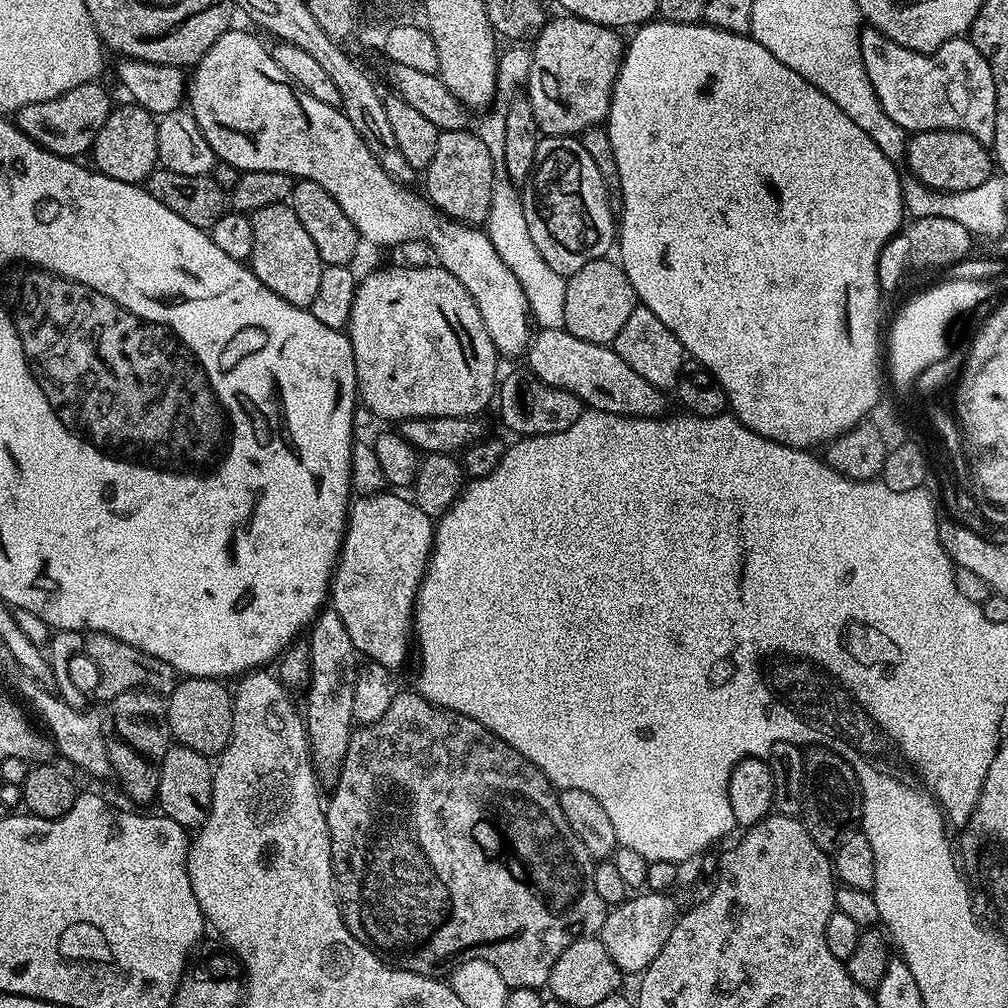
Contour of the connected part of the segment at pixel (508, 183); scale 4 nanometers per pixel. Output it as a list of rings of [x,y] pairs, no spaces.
[[[503,111],[483,113],[478,127],[478,135],[482,142],[486,142],[486,150],[490,150],[492,165],[496,171],[496,181],[490,194],[490,214],[486,221],[486,231],[490,242],[494,242],[494,250],[498,250],[498,258],[506,262],[506,267],[512,271],[514,278],[518,278],[522,286],[522,294],[526,294],[528,314],[532,317],[535,327],[563,328],[566,318],[566,286],[568,281],[558,270],[546,266],[546,258],[538,254],[538,246],[530,239],[530,229],[526,226],[526,210],[521,191],[513,181],[508,179],[504,169],[504,143],[506,135],[506,120]]]

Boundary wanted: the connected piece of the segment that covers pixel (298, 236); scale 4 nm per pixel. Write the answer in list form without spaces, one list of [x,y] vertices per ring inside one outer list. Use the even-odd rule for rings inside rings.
[[[291,203],[262,206],[262,210],[251,213],[254,230],[254,250],[250,267],[252,273],[278,298],[286,298],[290,306],[311,309],[318,286],[322,282],[324,263],[314,246],[310,233],[302,227],[298,214],[294,214]]]

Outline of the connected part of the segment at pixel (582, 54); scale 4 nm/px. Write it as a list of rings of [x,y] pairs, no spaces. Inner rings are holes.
[[[560,14],[557,20],[549,19],[544,27],[536,33],[531,45],[532,61],[528,67],[526,95],[534,110],[544,136],[571,136],[580,134],[585,129],[603,125],[608,118],[608,108],[612,105],[612,87],[624,59],[625,41],[620,41],[621,33],[614,28],[607,28],[577,16]]]

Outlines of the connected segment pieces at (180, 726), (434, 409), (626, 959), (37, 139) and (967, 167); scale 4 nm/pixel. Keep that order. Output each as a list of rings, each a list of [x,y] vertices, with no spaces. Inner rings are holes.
[[[189,676],[177,683],[176,689],[166,696],[168,725],[176,744],[185,744],[190,750],[206,757],[216,758],[230,742],[232,733],[233,693],[223,688],[220,680]]]
[[[433,266],[433,268],[380,268],[377,272],[372,272],[368,277],[361,279],[356,285],[356,293],[352,299],[350,306],[350,314],[348,315],[348,322],[346,325],[346,335],[350,346],[354,350],[354,370],[356,371],[356,390],[358,393],[358,400],[361,405],[364,404],[376,416],[381,416],[384,420],[396,420],[395,422],[403,422],[406,420],[413,420],[414,418],[430,418],[431,416],[467,416],[469,418],[476,418],[481,415],[480,411],[487,406],[488,403],[493,403],[494,397],[498,392],[498,375],[496,376],[496,360],[498,361],[498,353],[494,342],[490,338],[490,334],[486,334],[486,326],[482,322],[482,314],[478,314],[478,306],[474,302],[474,298],[470,298],[470,294],[462,286],[462,282],[458,282],[458,278],[454,278],[454,274],[447,272],[445,268]]]
[[[648,890],[625,899],[623,904],[615,905],[605,915],[598,937],[605,944],[607,953],[620,968],[621,973],[642,974],[648,969],[650,962],[656,960],[677,919],[676,900],[672,894]],[[644,894],[645,896],[640,896]]]
[[[93,82],[74,86],[74,90],[66,90],[58,98],[50,98],[46,102],[34,102],[15,113],[14,123],[38,146],[50,150],[59,156],[80,158],[91,149],[94,138],[98,138],[98,130],[106,122],[106,118],[114,107],[114,101],[108,97],[103,83]]]
[[[954,130],[914,132],[907,137],[903,163],[908,164],[911,179],[921,180],[939,192],[961,192],[982,186],[994,172],[994,157],[978,138]]]

